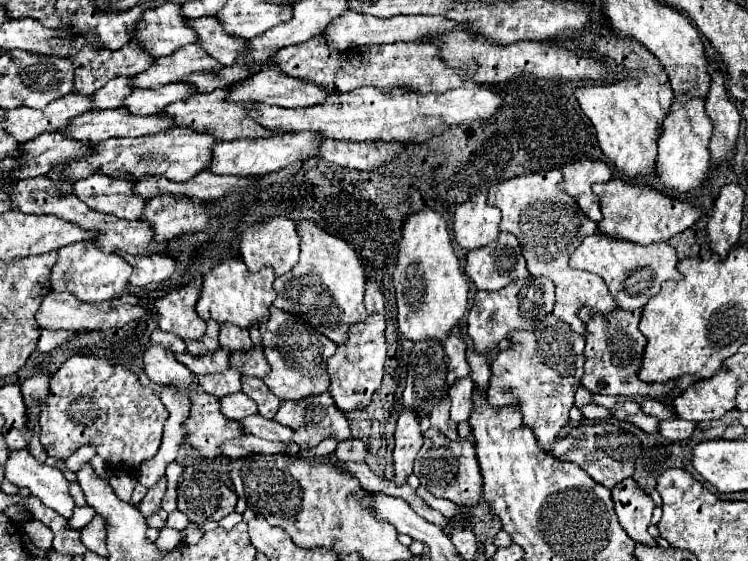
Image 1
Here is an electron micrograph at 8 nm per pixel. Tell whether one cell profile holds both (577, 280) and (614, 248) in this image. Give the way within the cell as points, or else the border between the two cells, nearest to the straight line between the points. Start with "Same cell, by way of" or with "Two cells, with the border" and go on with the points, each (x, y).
Two cells, with the border (598, 232), (583, 239), (583, 243), (571, 255), (569, 265), (573, 269), (585, 270), (599, 275), (605, 282), (618, 308)

